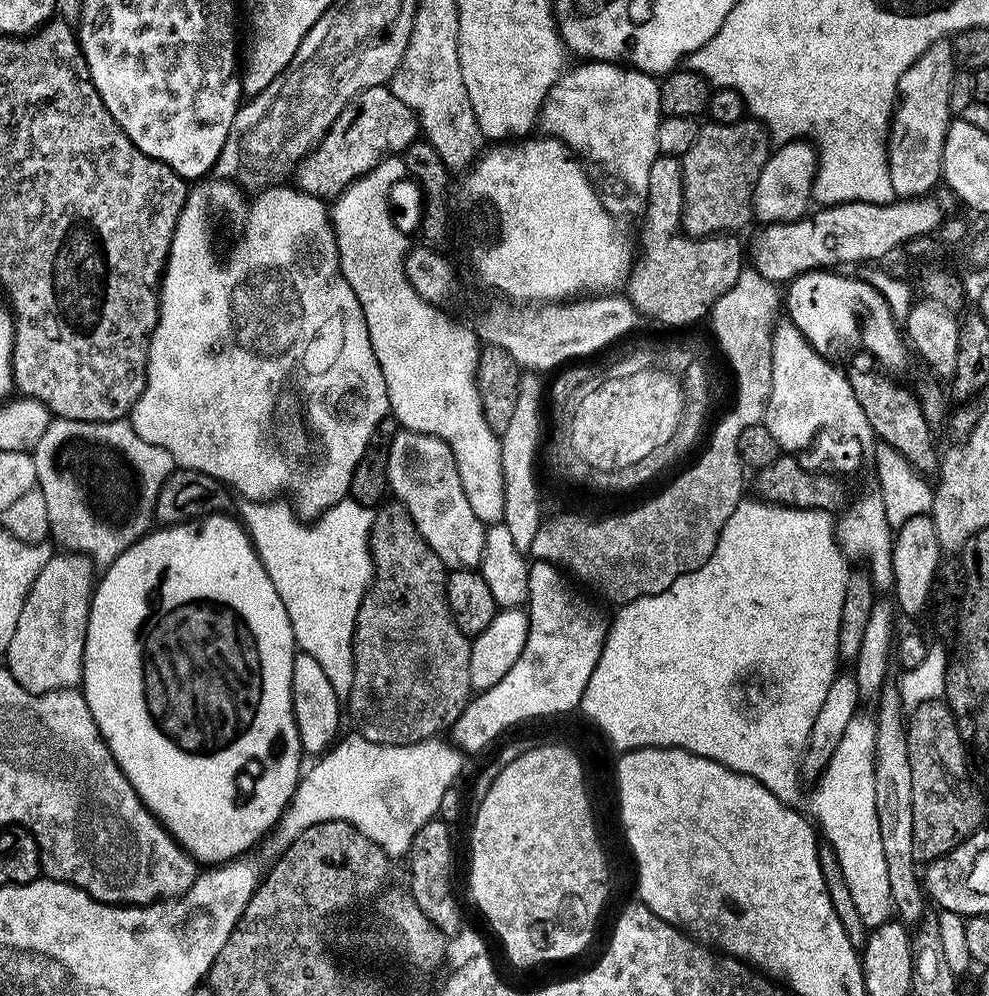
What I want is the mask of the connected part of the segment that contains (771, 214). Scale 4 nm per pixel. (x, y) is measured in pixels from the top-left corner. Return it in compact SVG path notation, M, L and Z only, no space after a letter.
M790 140L779 145L780 148L771 153L768 161L762 166L762 170L758 174L758 182L756 189L752 195L752 211L755 219L761 225L778 224L780 222L794 222L801 220L810 212L810 207L813 203L812 198L812 183L816 177L816 150L809 141Z

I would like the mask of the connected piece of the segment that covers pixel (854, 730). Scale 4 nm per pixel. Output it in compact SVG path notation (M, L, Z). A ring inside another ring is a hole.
M857 714L850 726L846 726L846 734L842 742L838 742L838 750L834 750L834 758L830 758L828 768L821 775L816 787L820 788L812 792L811 815L819 831L828 835L827 843L836 852L842 874L849 884L850 895L862 916L862 922L869 930L877 928L879 924L889 923L893 919L894 909L890 894L890 874L886 868L886 854L882 852L882 834L876 809L876 721L872 716Z

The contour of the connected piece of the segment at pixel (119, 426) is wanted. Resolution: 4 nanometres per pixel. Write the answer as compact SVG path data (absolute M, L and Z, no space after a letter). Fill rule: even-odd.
M55 417L51 419L46 428L46 433L38 440L38 445L32 450L32 461L34 462L35 470L38 473L38 482L42 486L42 492L46 499L46 512L48 530L51 539L60 548L77 552L80 555L86 556L95 565L105 568L112 564L113 560L118 558L119 554L125 552L134 542L138 541L144 535L151 531L155 521L155 511L157 494L165 481L176 470L170 452L165 447L160 447L157 444L146 442L138 436L137 432L133 429L132 424L127 419L115 420L114 422L74 422L72 419L62 419ZM128 498L128 518L116 518L116 511L118 511L122 504Z

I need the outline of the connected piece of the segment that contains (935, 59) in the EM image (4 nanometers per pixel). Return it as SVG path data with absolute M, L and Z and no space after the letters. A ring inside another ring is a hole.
M947 39L936 40L902 74L892 123L888 130L888 169L897 197L927 196L942 180L940 159L948 125L954 119L950 106L951 83L958 75L953 45Z

